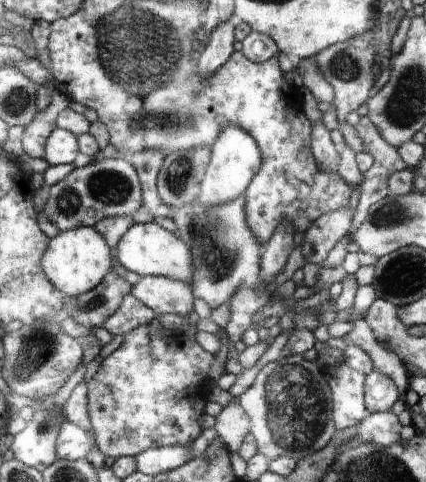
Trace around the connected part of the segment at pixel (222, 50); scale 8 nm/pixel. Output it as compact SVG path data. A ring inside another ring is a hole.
M224 21L210 33L203 51L198 56L200 79L208 79L234 53L235 29L236 26L232 25L230 21Z

